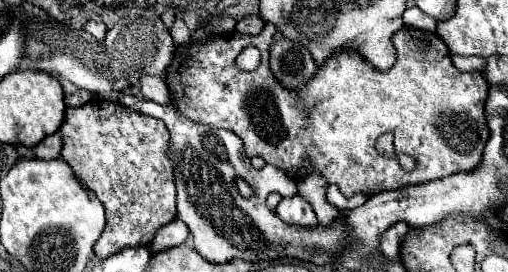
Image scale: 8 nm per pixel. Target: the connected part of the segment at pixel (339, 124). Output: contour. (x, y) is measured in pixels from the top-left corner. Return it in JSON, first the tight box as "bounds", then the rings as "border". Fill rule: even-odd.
{"bounds":[167,25,489,197],"border":[[[265,25],[263,31],[259,35],[239,35],[239,33],[231,33],[231,39],[227,41],[227,35],[219,35],[215,39],[211,39],[209,43],[203,43],[203,45],[197,45],[197,43],[189,43],[189,45],[183,45],[183,47],[177,47],[177,55],[171,63],[171,67],[167,69],[167,85],[169,85],[169,91],[175,99],[175,105],[179,107],[179,113],[193,119],[195,123],[203,123],[203,125],[209,125],[209,127],[215,127],[215,129],[229,129],[233,131],[237,137],[241,137],[243,145],[245,145],[245,153],[247,157],[263,157],[267,163],[283,169],[291,179],[299,181],[299,177],[305,177],[307,175],[307,169],[305,169],[305,159],[311,161],[313,169],[317,173],[323,175],[323,179],[327,183],[335,183],[339,185],[341,193],[345,197],[353,197],[357,193],[361,195],[375,195],[375,193],[381,193],[381,191],[397,191],[397,189],[403,189],[407,185],[419,185],[419,183],[427,183],[442,177],[447,177],[458,172],[469,172],[478,167],[481,161],[483,161],[483,149],[485,149],[485,143],[489,139],[489,127],[487,127],[487,121],[485,121],[485,99],[487,99],[487,81],[483,79],[481,73],[459,73],[453,63],[451,63],[451,57],[449,57],[449,51],[445,47],[445,43],[435,35],[435,33],[425,33],[425,31],[419,31],[419,29],[413,29],[413,27],[403,27],[401,31],[395,33],[395,49],[397,49],[397,61],[395,65],[387,71],[387,73],[375,73],[375,69],[371,71],[371,67],[365,63],[365,61],[359,61],[359,57],[355,57],[355,53],[339,53],[339,57],[333,57],[331,61],[327,61],[327,65],[321,65],[315,73],[315,79],[311,79],[311,85],[307,85],[307,89],[303,89],[303,101],[295,101],[295,97],[291,97],[291,93],[283,93],[283,89],[279,89],[279,85],[275,85],[275,77],[271,77],[271,69],[269,69],[269,45],[271,45],[271,29],[275,29],[273,25]],[[247,45],[255,45],[259,51],[261,51],[261,65],[251,71],[251,73],[245,73],[245,71],[239,71],[235,67],[235,57],[247,47]],[[391,131],[393,137],[395,137],[395,153],[397,155],[411,155],[415,159],[415,169],[413,171],[405,171],[399,161],[395,157],[383,157],[377,153],[375,149],[375,143],[377,143],[377,137],[381,137],[383,133]]]}

